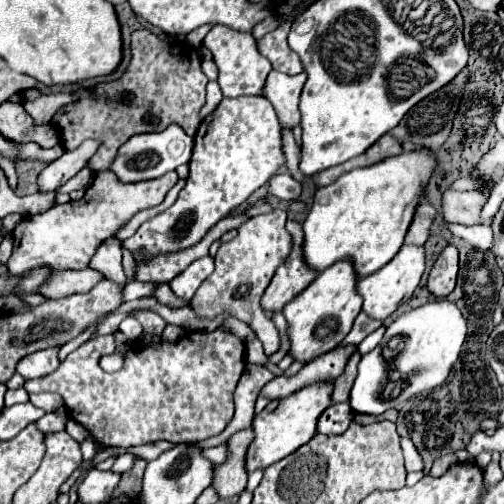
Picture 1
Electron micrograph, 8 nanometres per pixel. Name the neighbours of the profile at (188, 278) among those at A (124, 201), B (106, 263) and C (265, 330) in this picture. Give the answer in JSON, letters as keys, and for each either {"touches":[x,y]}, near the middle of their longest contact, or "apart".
{"A":"apart","B":"apart","C":{"touches":[204,280]}}

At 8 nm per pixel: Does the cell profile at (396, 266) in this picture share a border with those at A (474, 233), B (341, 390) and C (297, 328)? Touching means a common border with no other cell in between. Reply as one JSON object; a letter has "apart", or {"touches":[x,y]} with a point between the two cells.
{"A":"apart","B":"apart","C":{"touches":[359,294]}}

